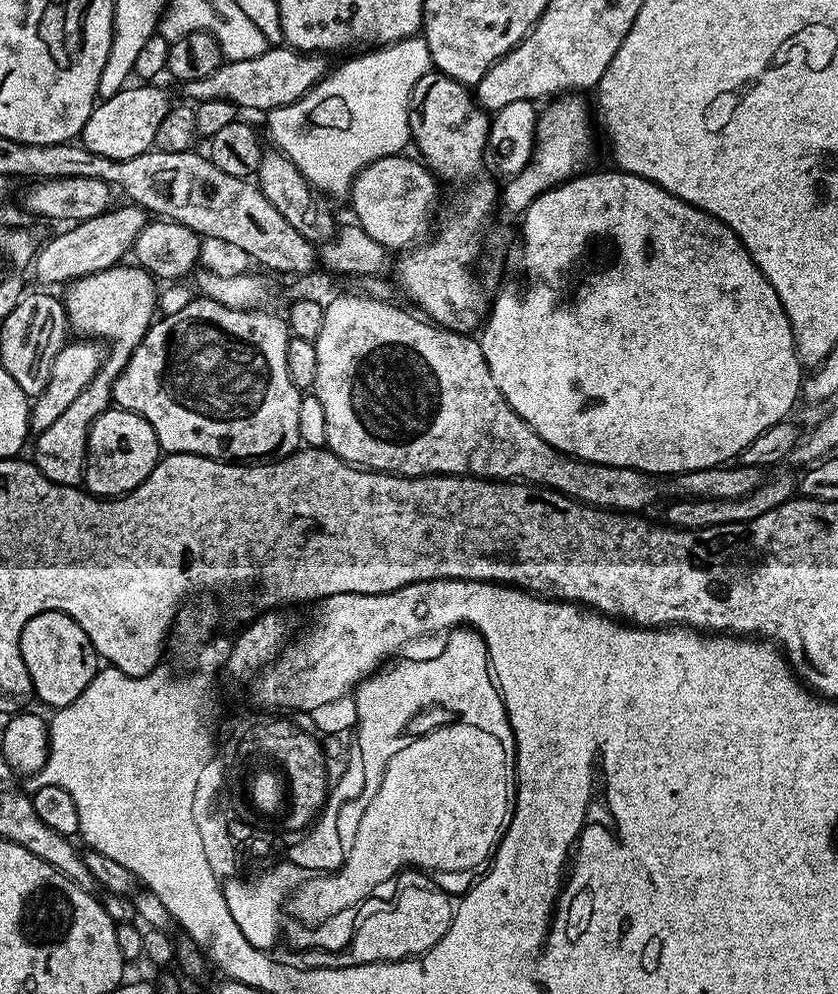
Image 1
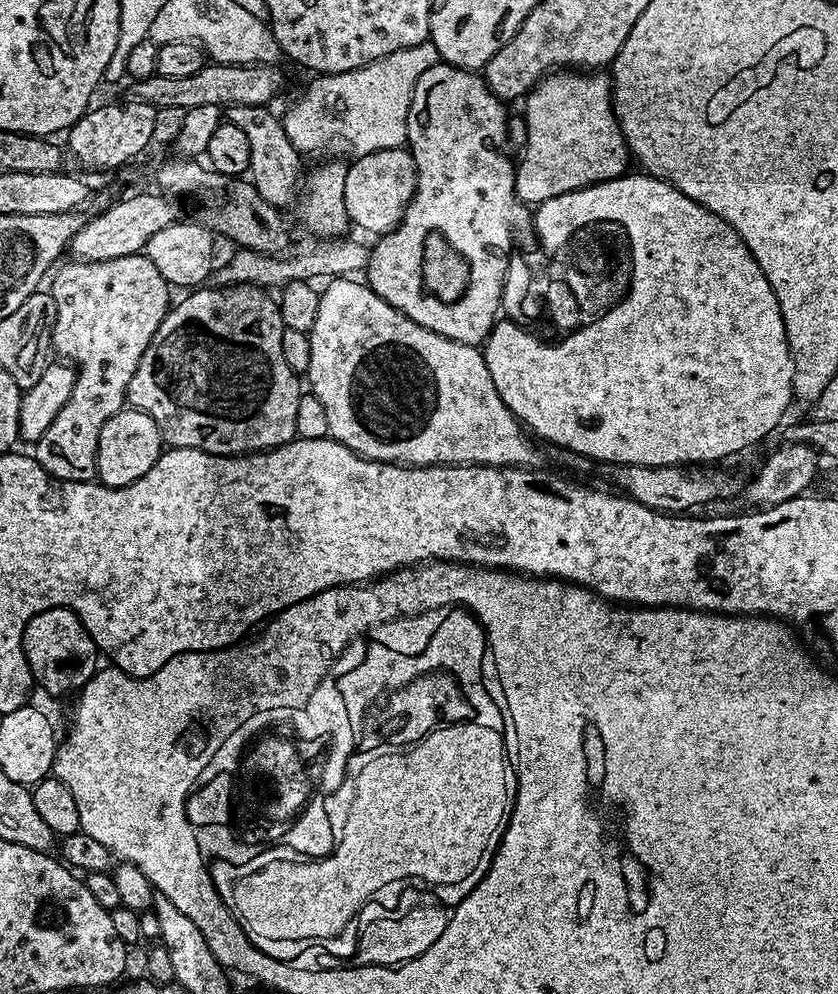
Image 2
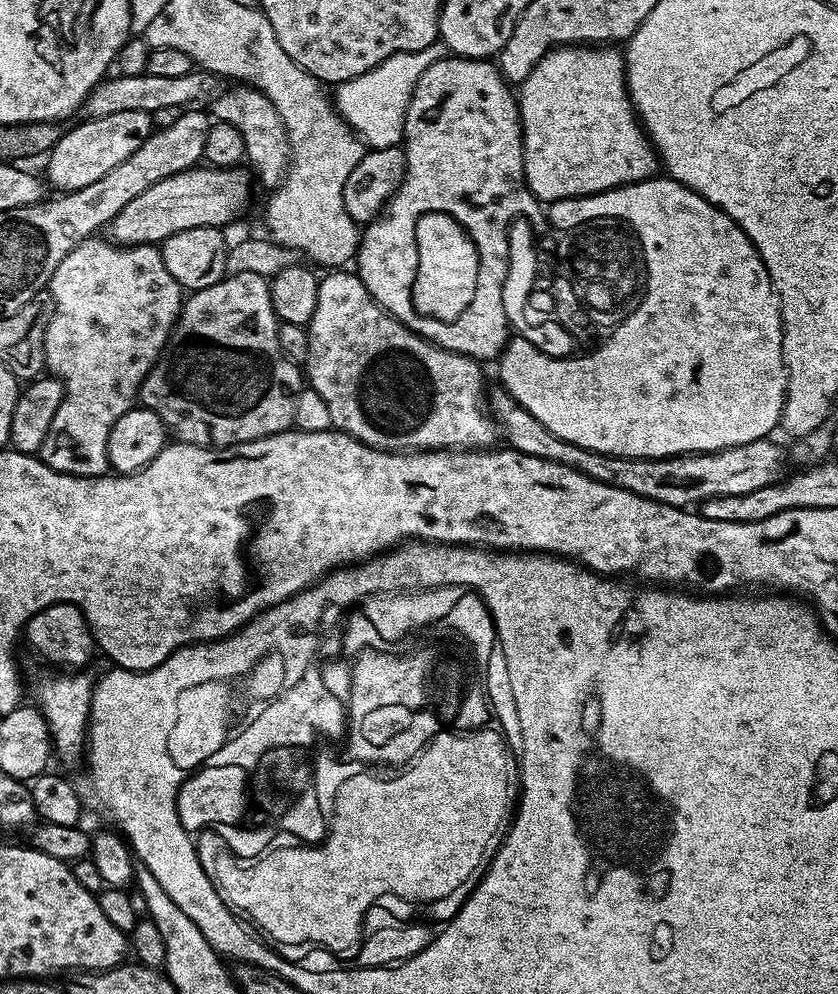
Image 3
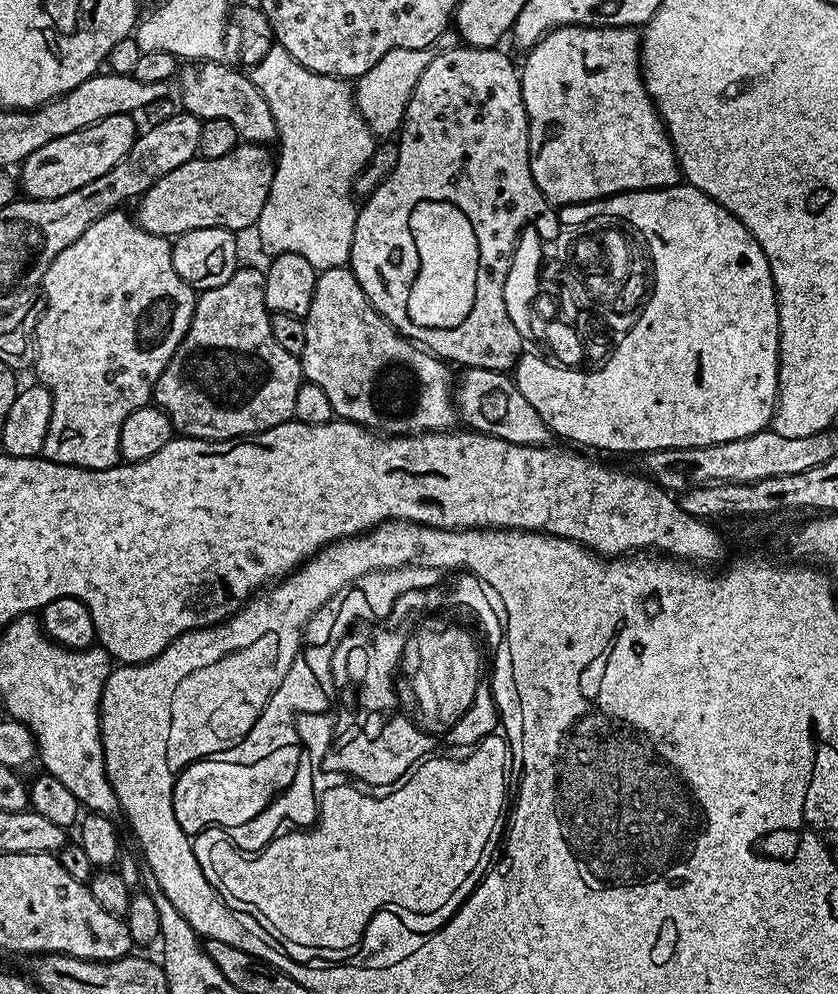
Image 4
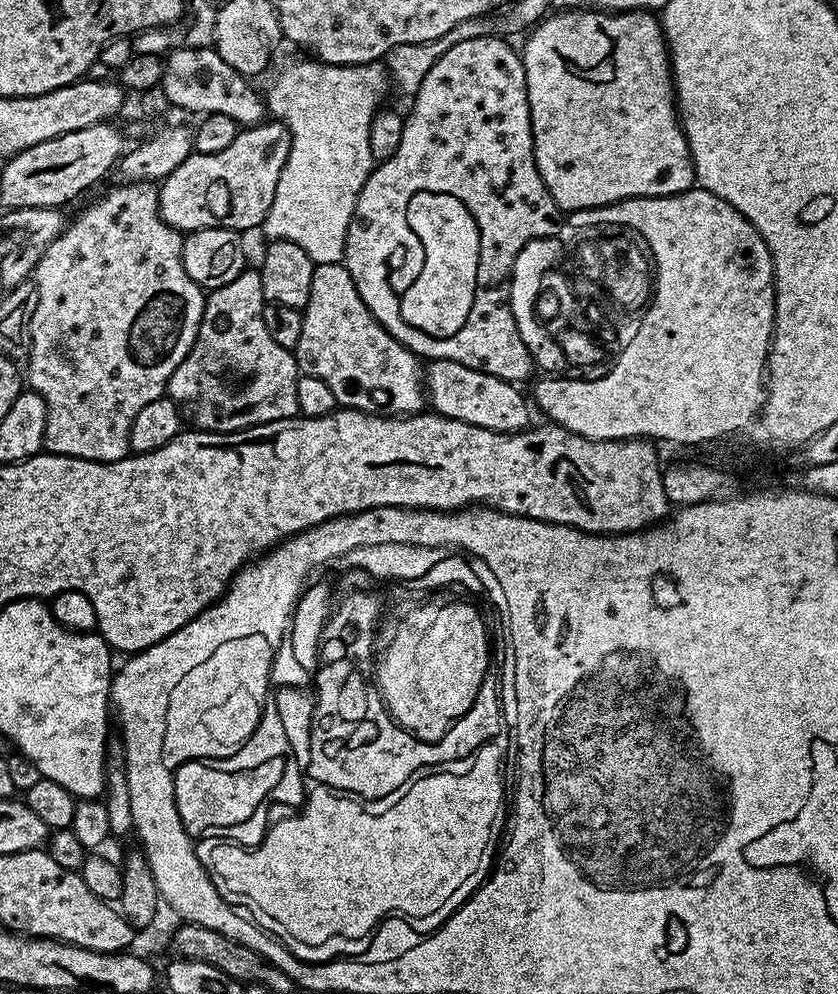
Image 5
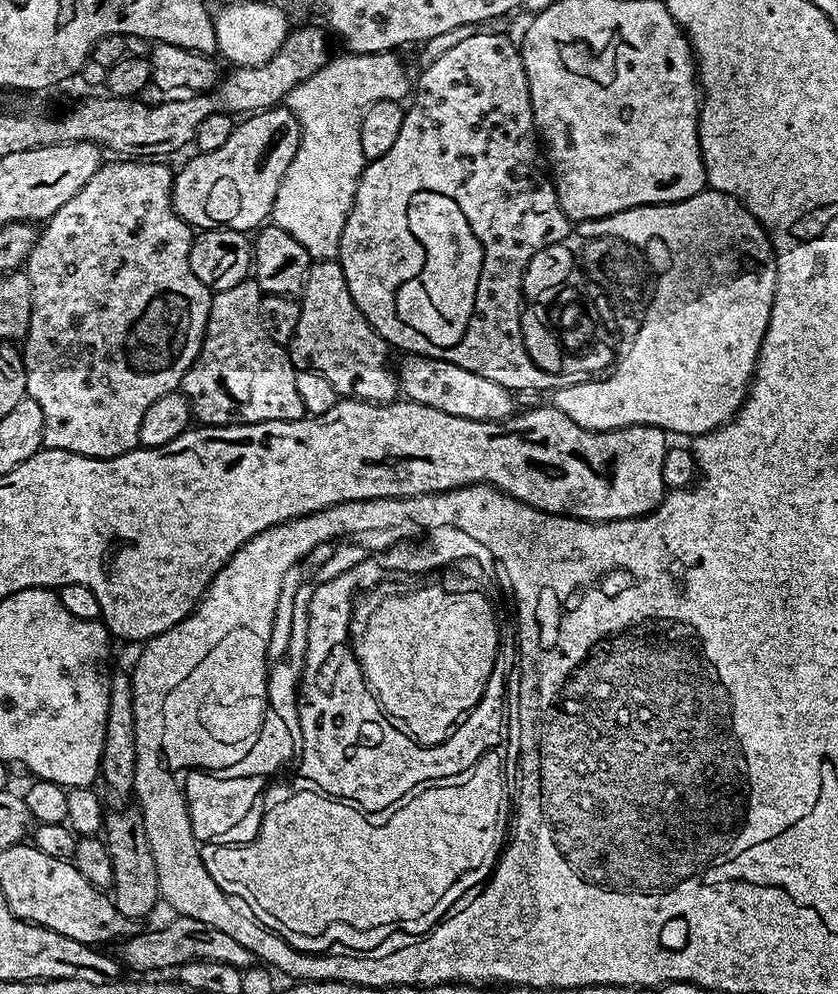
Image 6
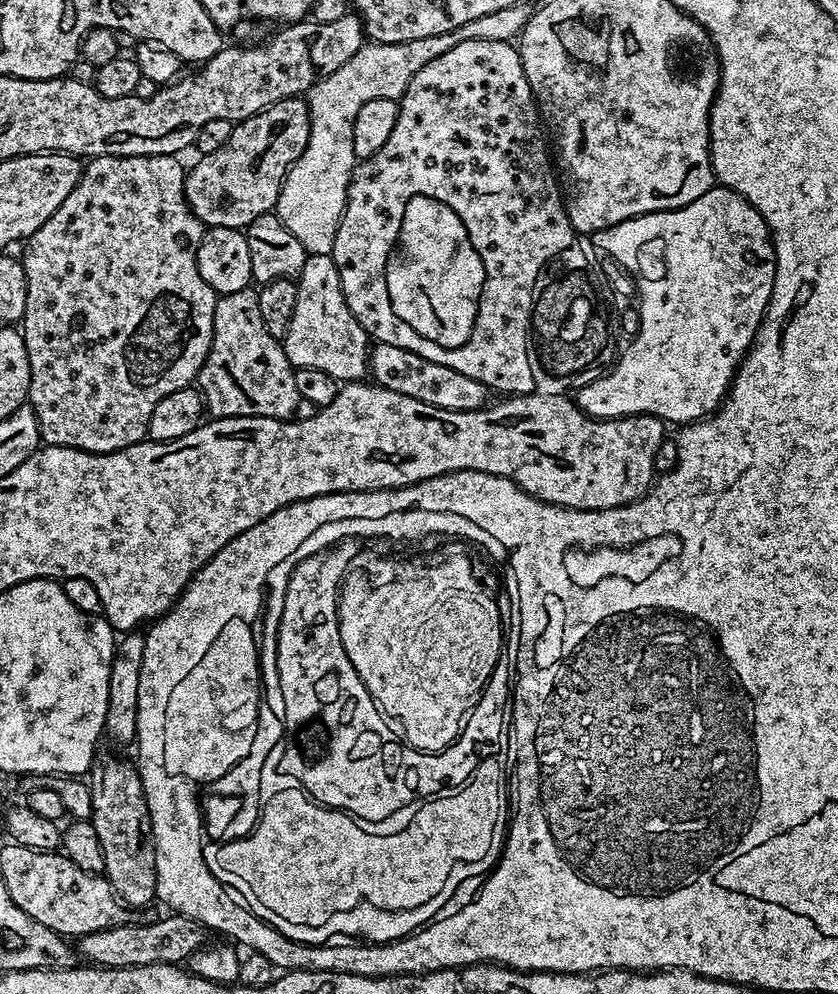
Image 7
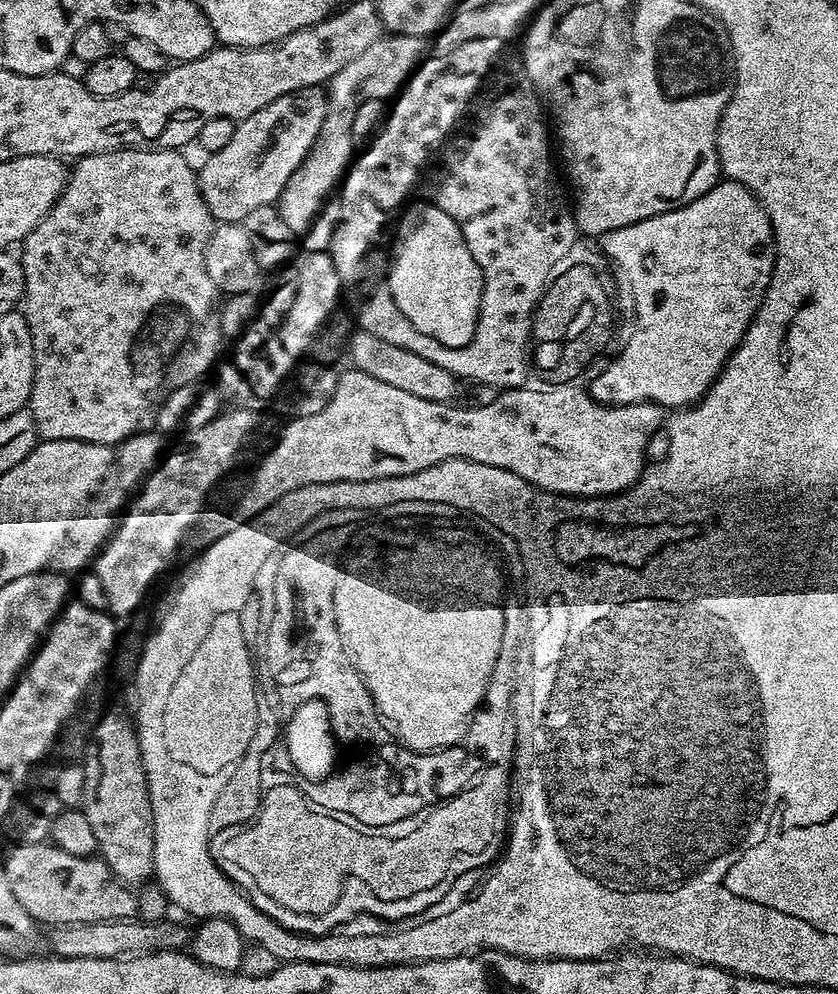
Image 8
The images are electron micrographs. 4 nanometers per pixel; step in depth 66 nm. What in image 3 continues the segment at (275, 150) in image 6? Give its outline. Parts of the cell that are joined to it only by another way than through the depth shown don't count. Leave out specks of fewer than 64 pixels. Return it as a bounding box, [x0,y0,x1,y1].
[106,166,254,246]

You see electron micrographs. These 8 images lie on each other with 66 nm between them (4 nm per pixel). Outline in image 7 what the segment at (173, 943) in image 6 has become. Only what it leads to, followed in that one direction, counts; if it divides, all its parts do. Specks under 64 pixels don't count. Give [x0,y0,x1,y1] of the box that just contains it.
[74,914,206,968]

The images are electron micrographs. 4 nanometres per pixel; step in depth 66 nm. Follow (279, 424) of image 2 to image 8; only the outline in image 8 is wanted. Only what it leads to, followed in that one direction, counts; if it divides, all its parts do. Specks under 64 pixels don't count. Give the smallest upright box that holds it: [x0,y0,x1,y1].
[214,292,324,418]

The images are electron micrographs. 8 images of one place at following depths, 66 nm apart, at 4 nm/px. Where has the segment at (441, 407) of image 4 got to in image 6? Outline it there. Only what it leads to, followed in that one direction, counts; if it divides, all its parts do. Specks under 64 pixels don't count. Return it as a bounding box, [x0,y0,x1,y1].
[290,259,398,403]

